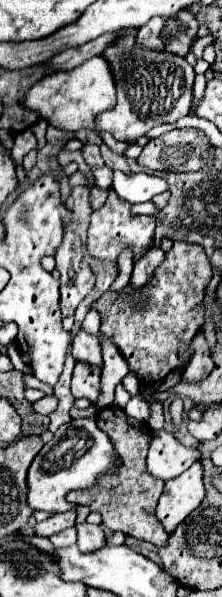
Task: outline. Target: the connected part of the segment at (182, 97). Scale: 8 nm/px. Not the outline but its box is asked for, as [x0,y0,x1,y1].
[95,29,195,141]

